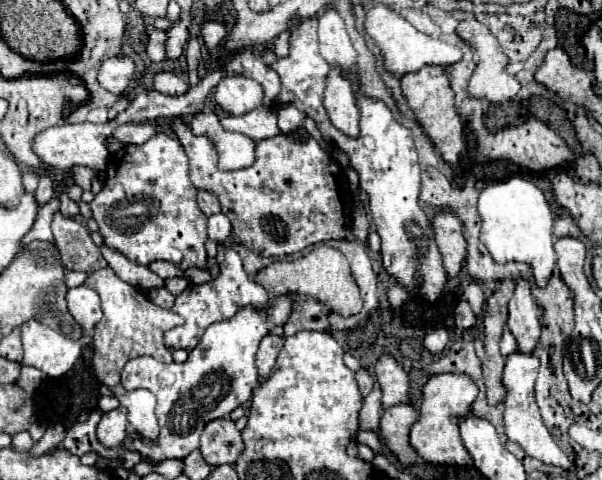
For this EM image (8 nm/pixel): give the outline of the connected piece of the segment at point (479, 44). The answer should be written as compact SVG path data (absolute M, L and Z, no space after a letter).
M465 18L465 20L461 20L459 26L457 26L457 34L459 34L465 42L469 42L471 48L475 50L475 54L479 56L479 62L477 62L477 66L475 66L475 70L473 70L471 80L469 80L469 88L467 88L467 90L469 90L469 96L471 96L471 98L489 100L489 102L493 102L493 104L503 104L503 102L511 100L511 98L519 92L521 84L515 80L515 76L509 76L509 74L505 72L505 66L507 66L509 58L501 52L499 42L495 40L495 36L493 36L481 22L477 22L475 18Z

